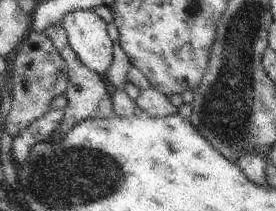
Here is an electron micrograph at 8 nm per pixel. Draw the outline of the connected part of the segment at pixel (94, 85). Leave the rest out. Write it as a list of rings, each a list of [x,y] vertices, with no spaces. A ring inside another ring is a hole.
[[[62,26],[49,27],[44,32],[53,43],[54,47],[58,50],[58,53],[62,56],[62,59],[66,62],[67,72],[69,75],[67,90],[65,95],[68,99],[68,105],[66,107],[65,114],[62,123],[58,126],[58,129],[49,137],[49,142],[55,142],[60,138],[63,138],[71,129],[78,125],[81,121],[88,118],[107,118],[113,114],[113,103],[110,97],[109,84],[107,84],[101,77],[101,75],[94,70],[91,70],[84,62],[76,55],[76,52],[70,47],[67,40],[66,32]]]

